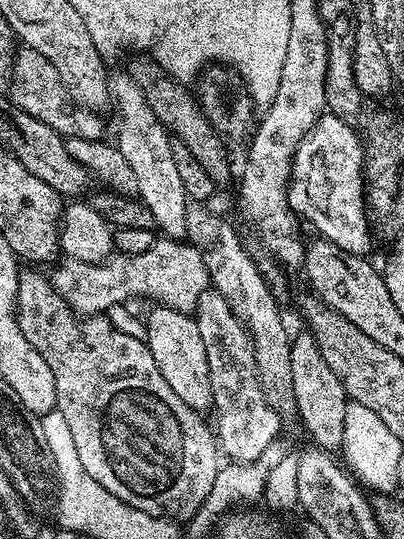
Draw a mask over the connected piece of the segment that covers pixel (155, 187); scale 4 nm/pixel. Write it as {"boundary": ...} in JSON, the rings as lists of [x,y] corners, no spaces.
{"boundary":[[[113,72],[108,90],[112,92],[111,104],[116,105],[116,113],[120,116],[120,130],[114,136],[115,144],[120,146],[122,155],[126,155],[126,163],[134,171],[134,179],[138,179],[138,197],[150,209],[156,220],[155,228],[165,238],[187,238],[186,211],[189,195],[182,187],[182,178],[178,176],[178,166],[174,164],[173,138],[167,129],[150,111],[150,103],[146,103],[146,95],[134,83],[127,72]]]}

